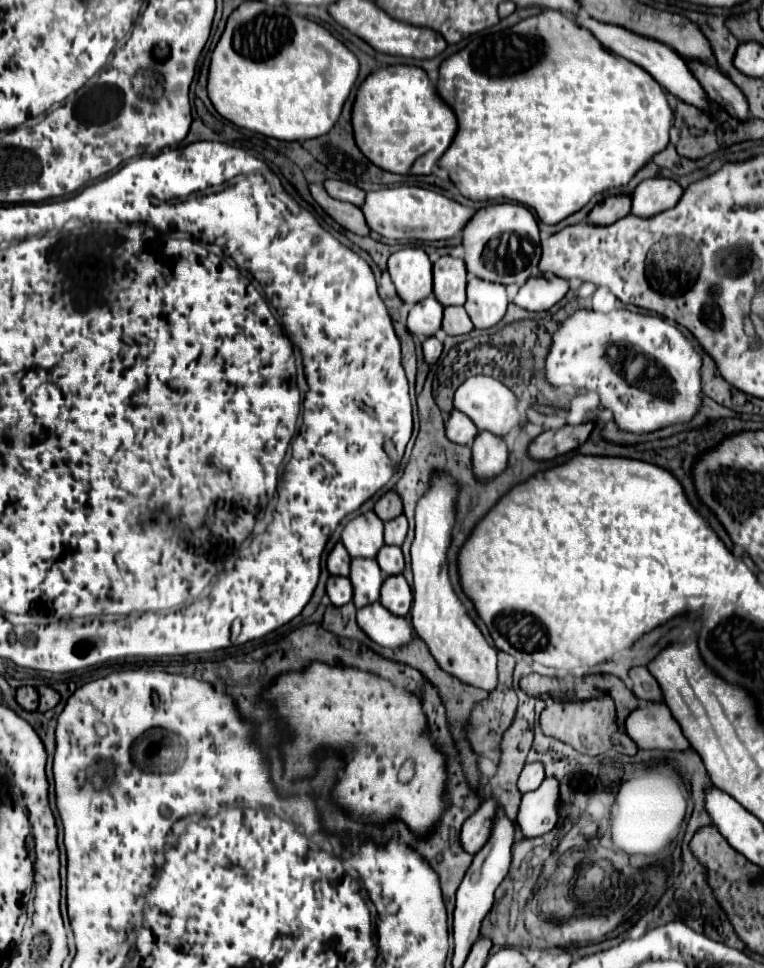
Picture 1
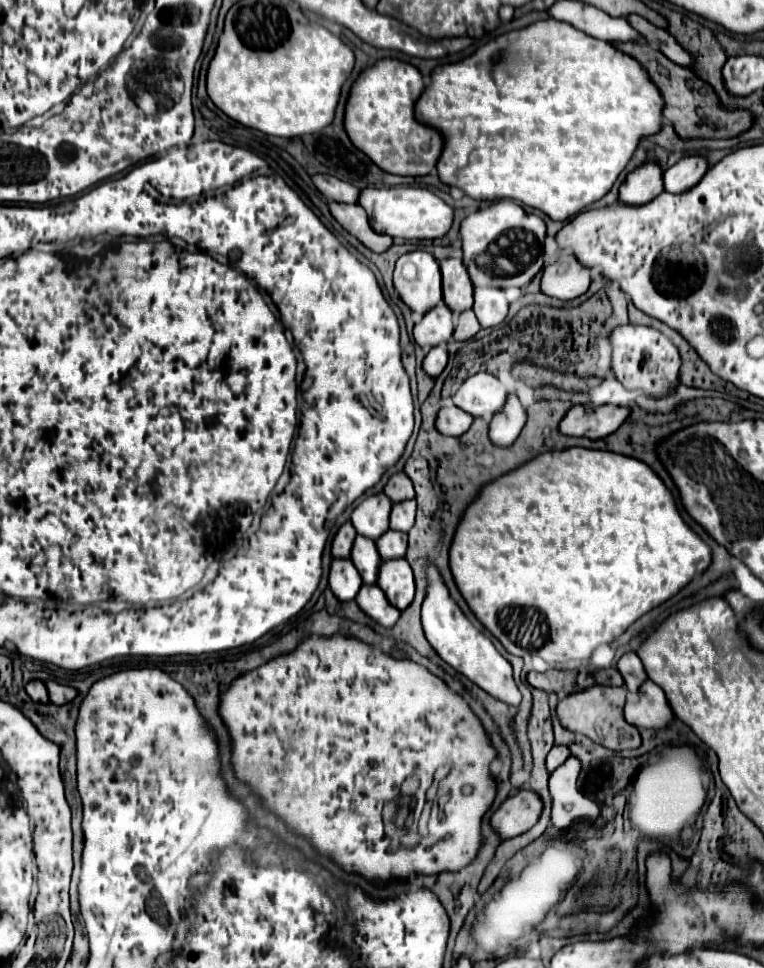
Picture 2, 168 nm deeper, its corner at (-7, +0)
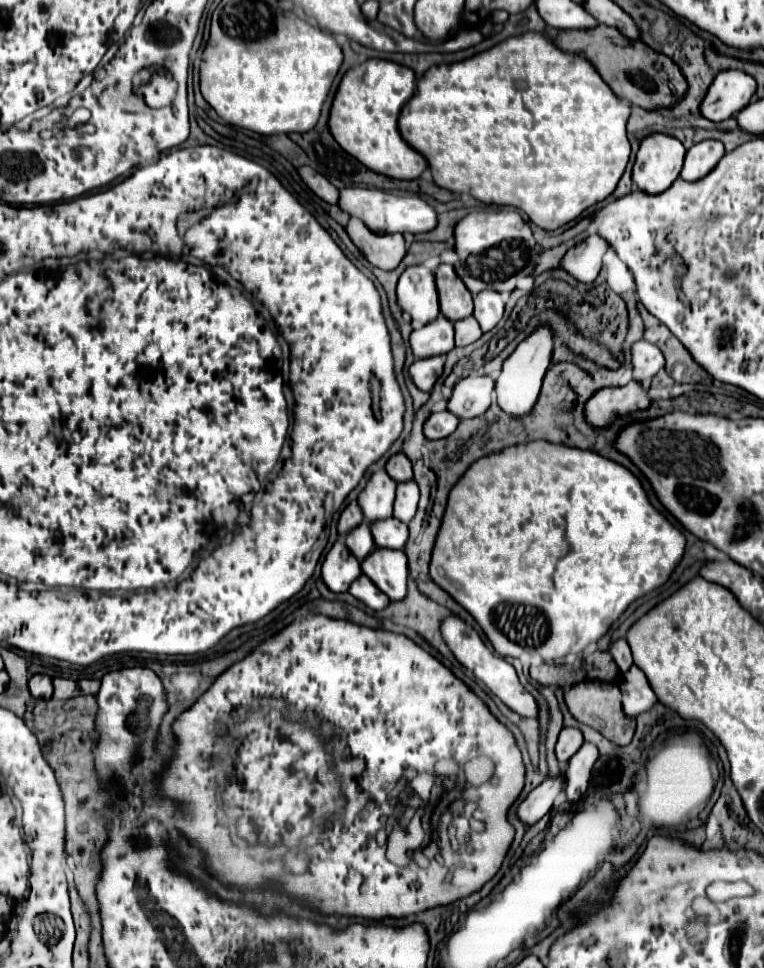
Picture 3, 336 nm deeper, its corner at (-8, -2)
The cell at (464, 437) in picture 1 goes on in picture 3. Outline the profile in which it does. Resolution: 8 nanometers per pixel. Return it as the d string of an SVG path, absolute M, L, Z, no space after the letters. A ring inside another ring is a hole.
M444 410L444 412L432 412L426 422L424 422L424 436L428 440L438 440L438 438L446 438L450 436L458 426L458 418Z

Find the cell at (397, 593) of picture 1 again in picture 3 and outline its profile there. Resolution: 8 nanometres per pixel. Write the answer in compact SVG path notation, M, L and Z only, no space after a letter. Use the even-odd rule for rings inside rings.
M378 548L368 560L362 560L360 568L390 600L402 600L406 596L408 560L404 550Z

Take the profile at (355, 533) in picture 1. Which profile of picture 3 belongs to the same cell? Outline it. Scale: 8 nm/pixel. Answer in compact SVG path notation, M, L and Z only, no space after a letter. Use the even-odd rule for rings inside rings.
M376 470L370 476L370 480L366 482L366 488L358 496L366 522L392 516L394 492L396 492L396 482L390 480L386 470Z

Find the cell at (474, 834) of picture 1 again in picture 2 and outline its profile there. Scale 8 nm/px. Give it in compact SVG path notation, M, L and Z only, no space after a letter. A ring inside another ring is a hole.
M519 790L515 796L509 796L491 816L491 828L501 840L515 838L527 832L539 818L541 800L535 792Z

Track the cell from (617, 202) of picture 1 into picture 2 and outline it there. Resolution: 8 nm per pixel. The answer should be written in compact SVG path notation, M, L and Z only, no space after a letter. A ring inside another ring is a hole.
M653 162L643 164L627 176L619 188L619 202L625 206L643 206L663 192L661 168Z

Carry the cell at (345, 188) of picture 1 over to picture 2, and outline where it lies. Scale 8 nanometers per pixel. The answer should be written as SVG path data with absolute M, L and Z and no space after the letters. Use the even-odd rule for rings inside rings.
M317 174L317 176L313 176L313 182L315 182L315 186L317 186L317 190L321 194L325 194L327 198L331 198L335 202L355 204L359 200L359 188L355 188L353 184L343 182L339 178L335 178L335 176Z

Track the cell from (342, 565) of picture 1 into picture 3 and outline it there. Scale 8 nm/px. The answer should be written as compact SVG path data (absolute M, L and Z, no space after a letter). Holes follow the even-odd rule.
M352 500L344 512L340 514L340 520L338 520L338 534L344 536L348 530L352 530L356 524L360 524L364 520L364 514L360 512L360 506L358 506L358 500Z

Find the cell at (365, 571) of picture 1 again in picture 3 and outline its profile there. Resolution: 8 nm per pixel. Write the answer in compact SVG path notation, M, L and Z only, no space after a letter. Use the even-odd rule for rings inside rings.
M362 522L356 528L352 528L352 532L348 532L348 536L344 536L344 542L358 560L364 560L376 548L368 522Z

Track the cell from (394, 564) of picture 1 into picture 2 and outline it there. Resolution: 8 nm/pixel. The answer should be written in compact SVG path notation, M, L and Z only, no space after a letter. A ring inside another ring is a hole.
M387 530L387 534L383 534L383 538L379 538L379 542L375 542L375 544L377 544L377 550L379 550L383 560L405 558L407 534L395 532L395 530Z

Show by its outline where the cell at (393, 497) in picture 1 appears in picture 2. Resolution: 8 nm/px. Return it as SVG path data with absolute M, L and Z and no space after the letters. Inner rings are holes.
M399 472L399 474L395 474L395 476L389 478L389 482L385 484L385 494L387 494L387 498L393 504L399 504L399 502L415 498L413 484L411 484L411 480L403 472Z

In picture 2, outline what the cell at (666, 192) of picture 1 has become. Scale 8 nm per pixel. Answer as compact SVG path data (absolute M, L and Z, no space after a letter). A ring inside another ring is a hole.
M701 156L681 158L663 174L663 190L669 194L683 194L691 190L707 172L707 162Z

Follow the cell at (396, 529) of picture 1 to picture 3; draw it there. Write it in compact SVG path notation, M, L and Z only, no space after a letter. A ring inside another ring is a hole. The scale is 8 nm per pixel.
M406 480L404 484L398 484L396 490L396 502L394 502L394 516L398 520L410 522L412 516L416 514L418 508L418 498L420 498L420 490L416 480Z

